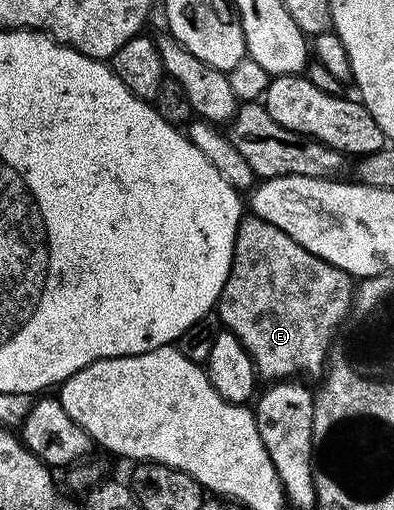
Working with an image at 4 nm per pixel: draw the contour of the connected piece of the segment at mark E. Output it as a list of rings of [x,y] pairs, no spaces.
[[[246,216],[236,232],[234,262],[218,297],[216,315],[221,325],[244,344],[254,365],[254,373],[261,381],[263,378],[263,383],[273,384],[295,376],[306,376],[302,374],[321,375],[328,365],[332,339],[345,323],[356,297],[350,285],[350,275],[296,244],[296,240],[279,226],[257,216]]]

